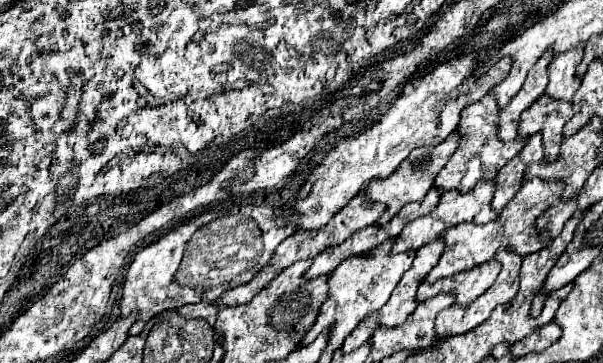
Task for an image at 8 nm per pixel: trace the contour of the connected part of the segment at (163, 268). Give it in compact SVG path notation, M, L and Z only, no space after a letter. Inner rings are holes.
M208 212L202 214L200 218L196 218L194 222L184 224L176 230L172 230L170 234L166 234L164 238L160 238L158 242L146 246L144 250L140 250L132 264L128 266L128 274L124 278L122 284L122 300L120 300L120 318L130 316L132 312L136 312L136 322L130 328L130 336L136 336L150 318L154 318L156 314L160 314L162 310L172 310L178 306L184 306L186 302L214 302L224 290L230 290L232 286L216 286L216 290L194 290L190 288L186 282L176 282L176 274L180 274L180 266L184 262L184 242L188 242L188 238L192 238L192 230L204 230L204 222L212 222L212 218L220 218L220 212Z

